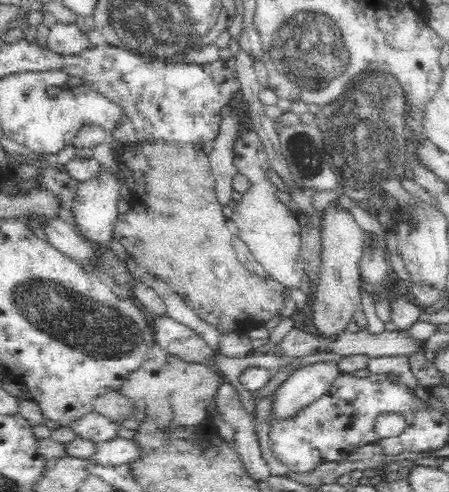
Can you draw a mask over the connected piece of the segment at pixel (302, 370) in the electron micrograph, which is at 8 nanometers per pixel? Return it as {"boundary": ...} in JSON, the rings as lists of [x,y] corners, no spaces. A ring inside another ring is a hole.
{"boundary":[[[334,360],[297,367],[293,374],[278,386],[269,423],[275,422],[277,418],[295,415],[303,407],[318,400],[330,390],[340,373],[338,363]]]}

